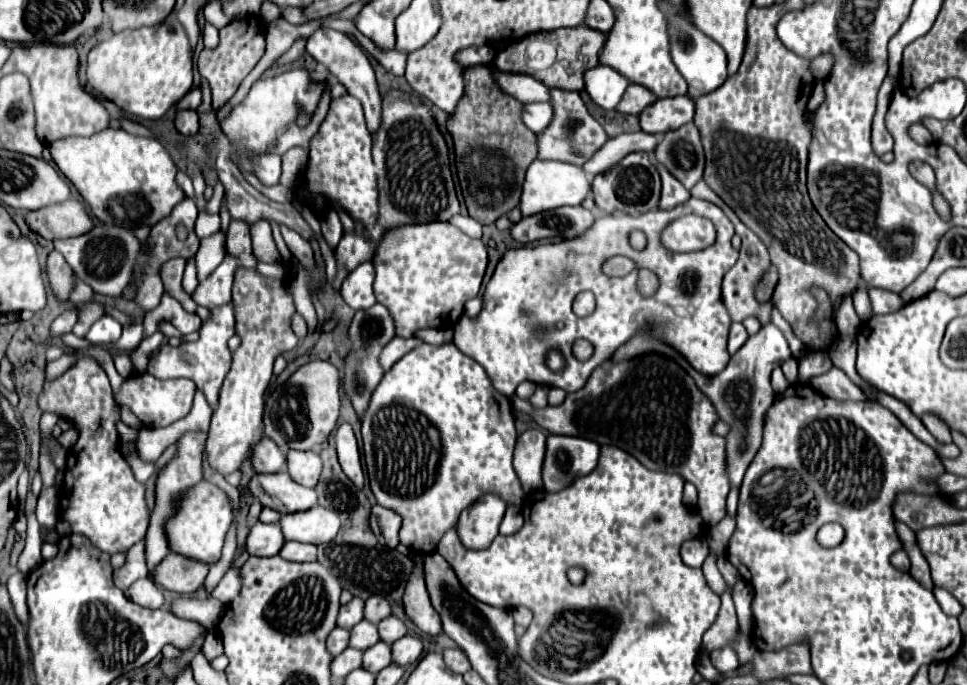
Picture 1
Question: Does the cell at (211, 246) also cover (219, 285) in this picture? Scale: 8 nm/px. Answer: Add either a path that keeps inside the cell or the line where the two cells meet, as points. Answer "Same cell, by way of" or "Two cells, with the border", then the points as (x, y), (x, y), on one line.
Two cells, with the border (200, 281), (206, 280), (211, 275), (211, 272), (215, 271), (215, 268), (223, 261), (226, 253)

